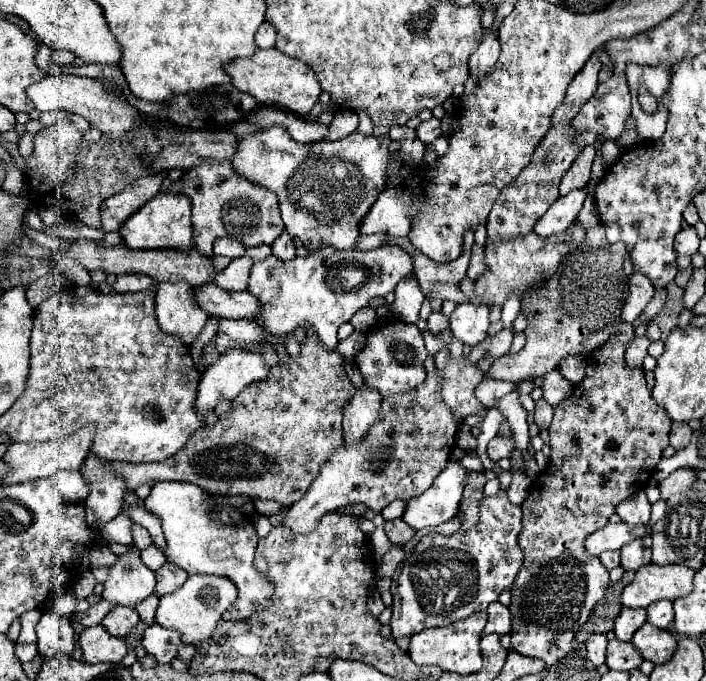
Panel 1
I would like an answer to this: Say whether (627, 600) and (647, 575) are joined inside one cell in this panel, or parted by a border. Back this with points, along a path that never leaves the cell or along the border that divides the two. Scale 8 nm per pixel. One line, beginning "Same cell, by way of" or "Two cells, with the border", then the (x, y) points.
Same cell, by way of (635, 587)

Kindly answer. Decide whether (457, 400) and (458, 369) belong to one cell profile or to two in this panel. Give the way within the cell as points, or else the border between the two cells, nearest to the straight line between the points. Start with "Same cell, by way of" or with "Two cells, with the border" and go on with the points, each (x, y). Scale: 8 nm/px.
Same cell, by way of (453, 401)

